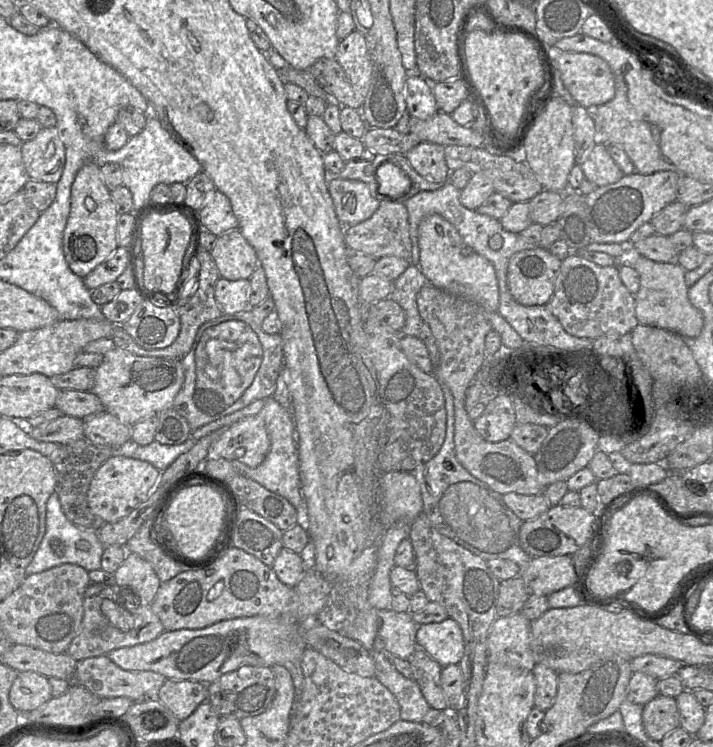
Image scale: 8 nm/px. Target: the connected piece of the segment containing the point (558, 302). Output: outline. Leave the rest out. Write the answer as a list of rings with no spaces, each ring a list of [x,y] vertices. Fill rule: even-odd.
[[[576,253],[562,259],[549,308],[566,332],[580,338],[624,335],[639,324],[635,314],[635,296],[623,284],[619,266],[601,267]]]

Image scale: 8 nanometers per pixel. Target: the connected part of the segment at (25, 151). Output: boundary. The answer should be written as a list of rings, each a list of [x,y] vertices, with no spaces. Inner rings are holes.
[[[42,127],[36,137],[23,141],[22,158],[31,180],[57,183],[65,166],[65,146],[55,127]]]

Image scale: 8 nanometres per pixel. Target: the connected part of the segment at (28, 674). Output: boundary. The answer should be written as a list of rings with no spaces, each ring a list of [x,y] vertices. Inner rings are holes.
[[[33,671],[19,672],[9,691],[9,701],[19,713],[32,711],[51,698],[48,677]]]

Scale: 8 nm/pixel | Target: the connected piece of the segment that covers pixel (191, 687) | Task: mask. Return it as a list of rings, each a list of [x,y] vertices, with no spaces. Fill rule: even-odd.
[[[166,679],[157,699],[182,721],[208,699],[207,685],[192,680]]]

